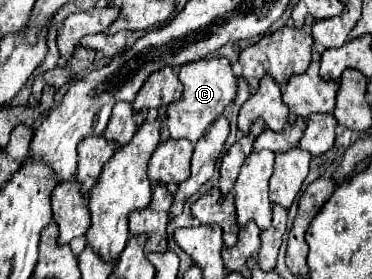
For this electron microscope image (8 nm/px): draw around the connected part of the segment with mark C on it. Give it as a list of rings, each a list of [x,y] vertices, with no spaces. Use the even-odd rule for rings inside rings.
[[[220,57],[220,59],[200,59],[194,63],[186,63],[184,67],[180,67],[178,73],[182,85],[184,85],[184,95],[180,101],[174,101],[168,105],[166,111],[166,125],[170,131],[172,139],[188,139],[192,143],[196,143],[202,135],[204,129],[216,121],[224,109],[228,107],[228,103],[236,97],[238,85],[236,85],[236,75],[232,73],[232,65],[228,59]]]

